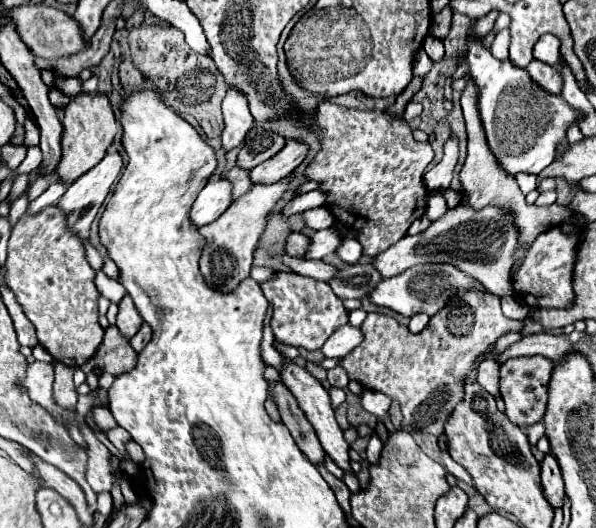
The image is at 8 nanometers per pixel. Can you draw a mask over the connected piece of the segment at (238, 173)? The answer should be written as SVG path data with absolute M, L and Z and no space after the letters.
M233 166L225 172L225 178L233 182L233 190L235 190L235 198L239 198L241 194L245 194L249 188L251 188L251 180L249 180L249 172L239 168L239 166Z

